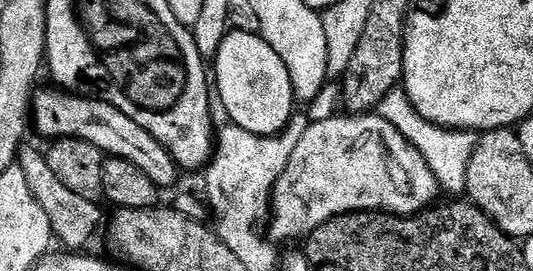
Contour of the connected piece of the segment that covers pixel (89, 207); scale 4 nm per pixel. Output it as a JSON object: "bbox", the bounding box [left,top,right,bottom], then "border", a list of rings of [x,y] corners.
{"bbox":[18,146,100,250],"border":[[[29,146],[21,147],[18,157],[18,167],[22,174],[26,174],[26,186],[30,188],[30,194],[46,210],[46,218],[50,218],[52,235],[57,241],[60,240],[65,249],[84,250],[88,243],[96,236],[96,231],[100,228],[100,207],[95,200],[82,198],[82,194],[74,194],[74,190],[69,190],[67,186],[62,186],[58,178],[54,178],[54,170],[50,170],[47,155],[43,151],[35,152]]]}

